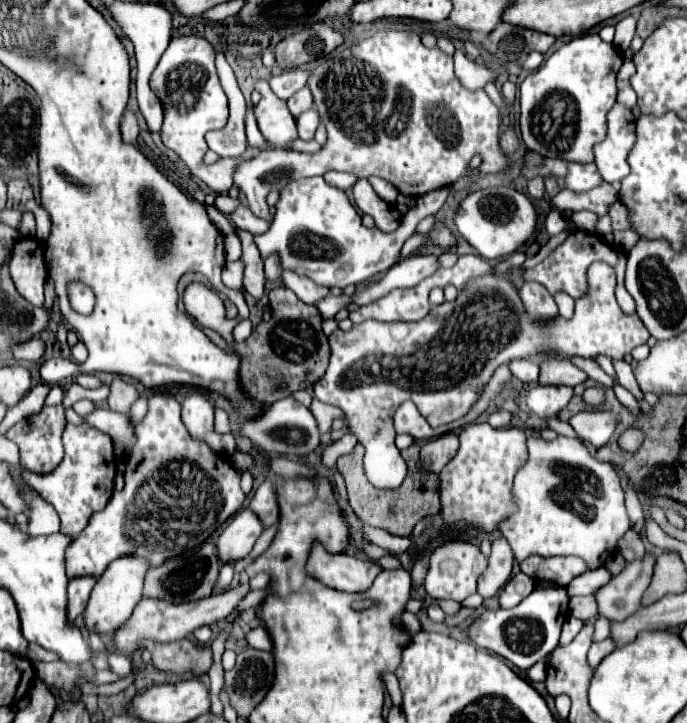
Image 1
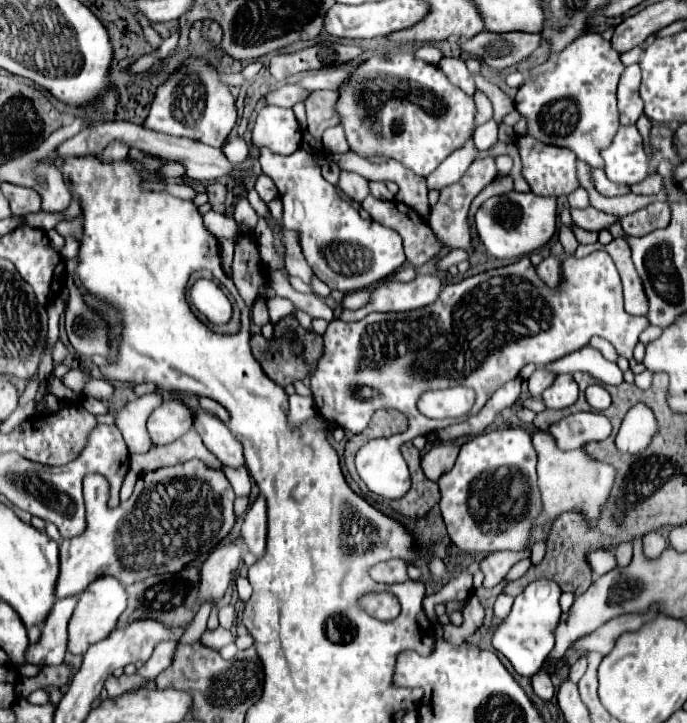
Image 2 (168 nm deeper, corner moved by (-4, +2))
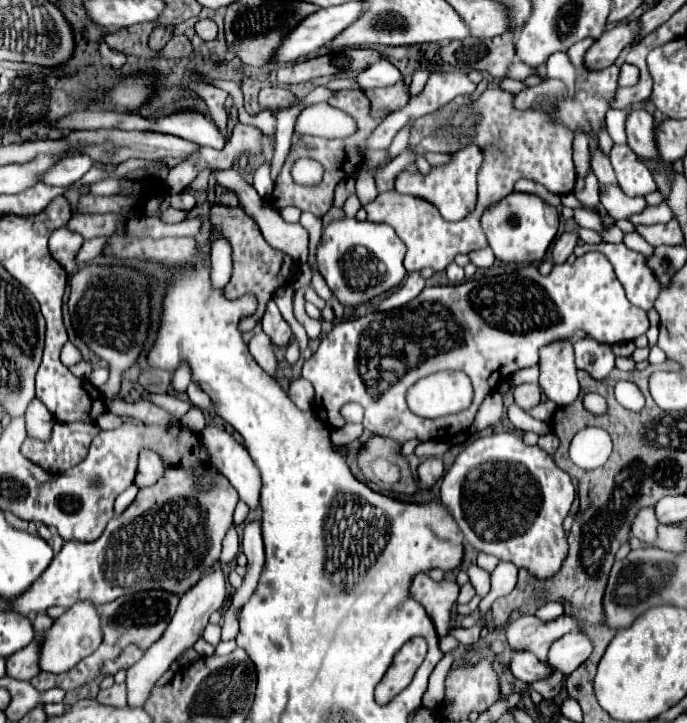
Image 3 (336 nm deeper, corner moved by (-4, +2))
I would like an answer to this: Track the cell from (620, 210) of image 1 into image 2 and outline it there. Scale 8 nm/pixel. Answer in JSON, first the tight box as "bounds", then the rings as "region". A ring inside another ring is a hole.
{"bounds":[619,203,671,237],"region":[[[651,203],[649,207],[643,207],[619,219],[623,231],[635,237],[643,237],[655,229],[663,229],[669,225],[669,221],[671,221],[669,203]]]}

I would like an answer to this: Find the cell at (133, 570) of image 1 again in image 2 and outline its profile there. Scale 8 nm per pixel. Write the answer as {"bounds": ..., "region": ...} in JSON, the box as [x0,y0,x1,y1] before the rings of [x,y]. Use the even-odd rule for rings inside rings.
{"bounds":[69,577,127,653],"region":[[[99,577],[95,579],[79,597],[79,603],[75,607],[75,615],[69,623],[69,651],[71,653],[85,653],[93,643],[105,639],[117,625],[119,615],[127,607],[127,589],[117,577]]]}

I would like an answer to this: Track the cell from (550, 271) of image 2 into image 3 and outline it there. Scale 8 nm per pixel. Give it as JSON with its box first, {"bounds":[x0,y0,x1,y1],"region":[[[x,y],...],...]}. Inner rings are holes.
{"bounds":[551,229,579,265],"region":[[[575,229],[565,231],[565,233],[555,241],[555,245],[553,245],[553,249],[551,249],[551,259],[553,259],[553,263],[555,263],[555,265],[565,263],[567,257],[573,253],[577,241],[579,241],[579,235],[577,235]]]}

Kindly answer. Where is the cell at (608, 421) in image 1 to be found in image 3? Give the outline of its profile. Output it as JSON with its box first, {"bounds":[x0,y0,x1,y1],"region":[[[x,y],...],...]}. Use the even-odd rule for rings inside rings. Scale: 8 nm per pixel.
{"bounds":[537,433,559,455],"region":[[[547,433],[547,435],[541,435],[541,437],[539,437],[537,445],[539,445],[539,447],[543,447],[543,451],[545,451],[545,453],[553,455],[553,453],[557,451],[557,447],[559,447],[559,439],[557,439],[557,435]]]}

